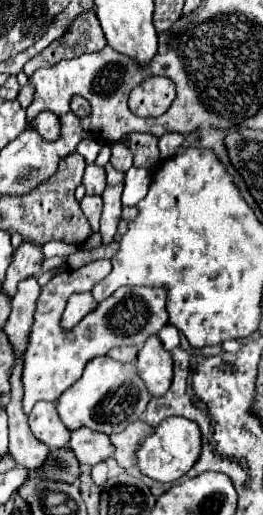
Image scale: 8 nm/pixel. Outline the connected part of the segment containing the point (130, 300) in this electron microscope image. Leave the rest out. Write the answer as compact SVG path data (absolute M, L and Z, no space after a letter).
M95 260L79 270L67 270L63 274L57 274L51 284L53 288L49 288L47 284L41 288L39 300L37 300L37 308L33 314L33 324L29 330L29 344L27 350L23 354L23 374L21 374L21 382L25 388L25 396L23 396L23 412L29 414L31 408L35 406L35 402L39 400L47 400L47 402L55 402L71 384L75 384L81 374L85 364L91 358L97 356L105 356L111 348L115 346L143 346L145 338L151 334L157 334L169 320L167 310L165 310L165 298L167 292L161 288L119 288L115 294L111 294L107 300L103 300L99 304L99 308L95 312L91 312L87 318L83 318L83 322L79 326L75 326L75 330L71 330L71 334L63 334L63 330L59 330L59 314L63 314L63 306L67 302L67 298L79 290L93 290L93 286L97 282L101 282L107 274L111 272L111 262L109 260Z

